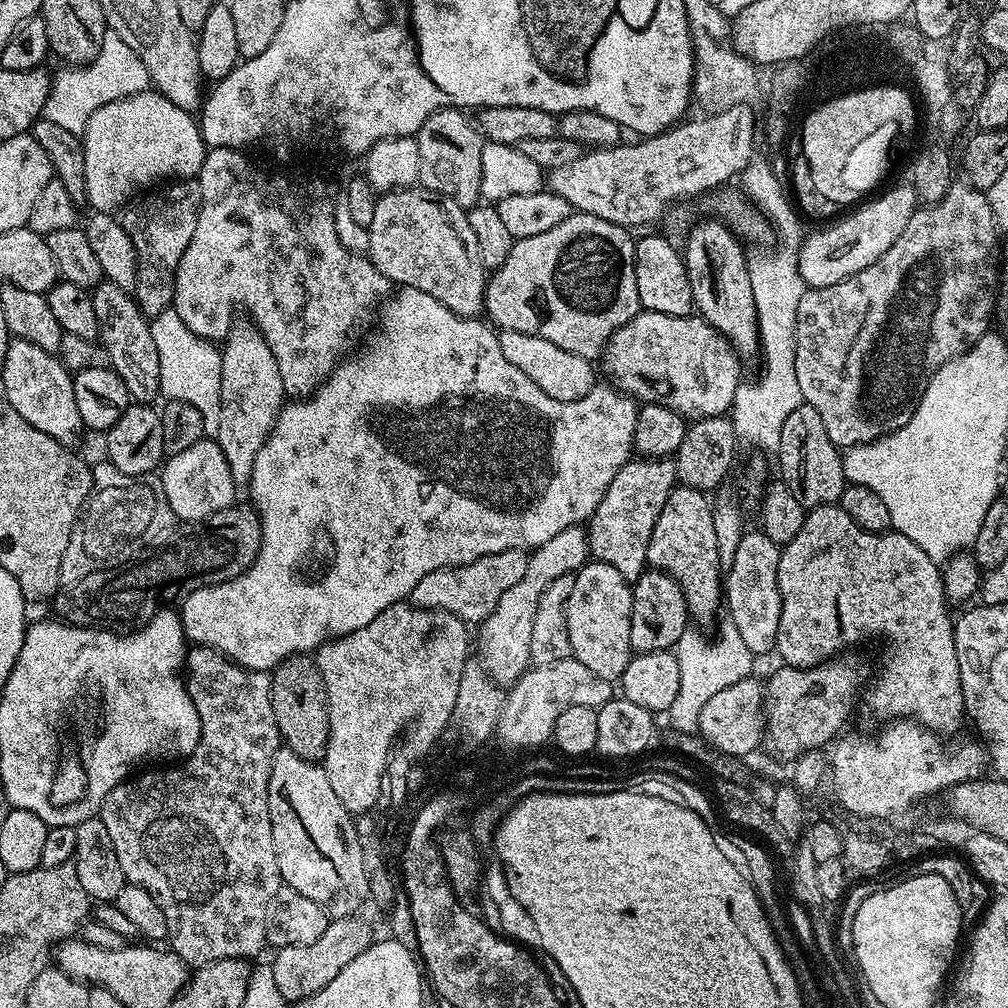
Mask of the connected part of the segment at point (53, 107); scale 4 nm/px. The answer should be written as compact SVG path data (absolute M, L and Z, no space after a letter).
M105 31L102 38L102 50L88 64L64 66L60 73L52 76L52 88L46 98L46 106L42 116L77 134L83 133L86 122L90 122L90 114L98 110L98 106L106 106L115 100L133 96L149 87L148 71L142 66L142 58L130 50L130 46L120 43L118 34Z

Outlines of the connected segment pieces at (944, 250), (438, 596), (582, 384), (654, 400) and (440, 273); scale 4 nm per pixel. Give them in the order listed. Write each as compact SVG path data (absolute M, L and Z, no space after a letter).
M954 182L946 190L946 194L937 202L927 206L917 207L916 213L910 218L910 222L906 222L906 230L902 230L902 234L898 234L898 239L894 242L894 246L890 246L890 250L886 250L886 254L882 254L882 258L878 258L878 262L870 262L870 266L866 266L866 270L858 270L858 274L854 274L850 278L846 278L842 282L838 282L834 286L826 286L825 288L808 288L802 294L802 302L798 302L798 318L796 319L796 353L794 354L794 374L798 374L798 386L802 389L802 398L804 403L814 406L814 410L818 410L818 415L822 418L823 424L826 425L826 434L830 434L830 442L834 442L837 448L843 450L845 448L853 448L858 444L865 444L871 440L877 440L879 436L885 436L887 432L892 432L895 428L901 428L908 421L908 417L914 407L914 397L923 392L924 385L929 376L934 375L939 368L948 360L953 360L955 356L960 356L981 340L981 338L989 331L988 323L992 324L994 313L996 310L996 292L998 277L998 227L995 215L991 212L991 204L987 195L981 189L972 187L967 182Z
M522 548L502 550L498 554L486 554L469 564L460 564L457 568L434 570L434 574L426 574L418 586L414 586L410 597L411 603L419 608L442 610L454 614L469 625L479 625L498 606L498 598L510 590L510 586L526 574L529 553Z
M503 330L499 333L502 354L506 359L518 366L538 390L550 394L558 402L574 402L586 398L590 390L595 388L598 377L592 367L593 361L582 358L578 354L570 354L570 350L562 350L562 346L554 346L554 342L546 342L546 338L538 338L534 334L522 334L522 330Z
M642 310L608 339L603 360L609 376L605 377L620 391L646 404L670 406L689 422L725 415L742 383L741 357L699 314L675 316Z
M423 186L397 188L394 192L383 193L376 201L374 218L368 227L370 250L366 255L393 285L422 290L422 294L430 294L430 298L442 302L446 310L476 318L484 312L486 269L482 257L478 255L478 242L470 222L466 218L455 220L452 217L455 208L454 198L439 196Z

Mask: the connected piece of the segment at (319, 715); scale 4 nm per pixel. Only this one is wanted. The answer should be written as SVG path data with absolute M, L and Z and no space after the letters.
M308 654L287 656L272 669L270 675L274 722L280 731L281 741L303 760L323 761L330 734L330 718L326 682L318 670L315 659Z

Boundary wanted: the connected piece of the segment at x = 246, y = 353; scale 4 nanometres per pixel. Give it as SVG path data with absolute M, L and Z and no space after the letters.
M251 322L233 323L228 337L222 342L222 414L218 414L218 430L214 434L216 444L226 454L226 466L230 466L230 474L237 486L247 485L250 474L254 470L254 458L258 450L262 450L268 441L270 430L274 426L276 416L280 413L286 393L282 374L278 374L278 362L274 362L274 354L270 354L270 346L266 338Z

